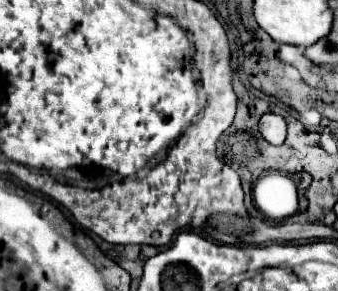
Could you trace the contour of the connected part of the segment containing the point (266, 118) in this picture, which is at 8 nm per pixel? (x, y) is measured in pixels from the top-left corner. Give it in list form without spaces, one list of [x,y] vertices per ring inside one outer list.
[[[265,113],[259,121],[259,133],[271,143],[281,145],[287,137],[287,121],[277,113]]]

